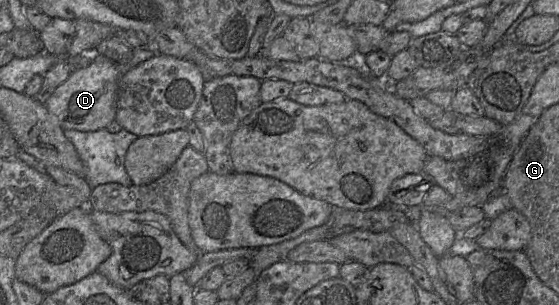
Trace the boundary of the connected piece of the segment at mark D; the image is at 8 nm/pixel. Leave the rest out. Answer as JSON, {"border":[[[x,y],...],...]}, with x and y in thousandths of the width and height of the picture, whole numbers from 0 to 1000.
{"border":[[[175,177],[157,213],[132,230],[79,341],[113,426],[188,423],[208,384],[213,266],[220,236],[199,193]]]}

